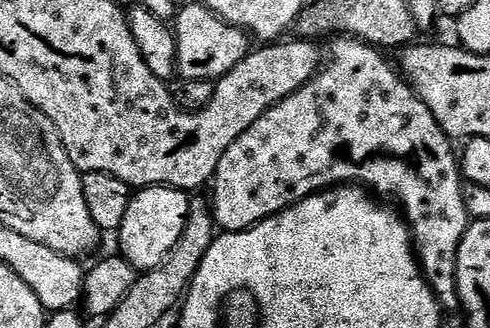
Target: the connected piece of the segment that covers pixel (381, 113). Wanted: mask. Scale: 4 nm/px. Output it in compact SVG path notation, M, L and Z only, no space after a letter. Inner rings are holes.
M349 35L335 36L329 42L329 45L330 53L328 49L328 60L325 62L324 67L319 69L317 75L307 85L300 87L292 95L288 95L280 103L273 105L268 111L264 111L264 115L260 115L260 119L256 119L256 123L252 123L252 127L248 127L248 131L244 131L244 135L240 135L240 139L236 139L236 143L232 143L232 147L228 147L228 151L224 151L224 159L220 159L212 182L212 188L214 188L212 208L214 210L215 226L222 233L242 233L245 229L251 229L253 225L260 224L264 219L268 219L272 215L292 207L296 202L303 201L305 197L311 197L313 193L320 193L324 189L332 189L344 185L365 187L367 190L377 194L379 198L389 199L391 202L399 201L399 203L394 203L400 206L401 212L410 226L418 263L422 267L422 274L426 276L426 281L432 287L432 291L438 296L438 303L443 310L457 310L459 304L456 263L458 262L460 243L464 239L466 229L470 226L472 218L466 209L466 200L462 194L464 178L460 172L460 157L456 152L455 142L440 127L440 123L436 123L432 111L428 111L428 107L419 99L416 91L396 68L395 62L391 58L389 61L386 58L389 56L383 50L375 49L373 45L368 45L365 41L360 41L358 38Z

